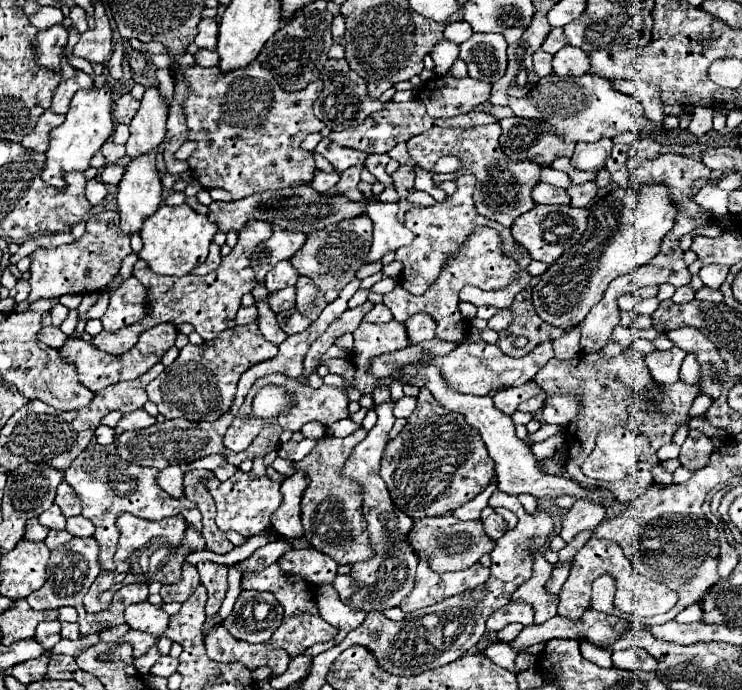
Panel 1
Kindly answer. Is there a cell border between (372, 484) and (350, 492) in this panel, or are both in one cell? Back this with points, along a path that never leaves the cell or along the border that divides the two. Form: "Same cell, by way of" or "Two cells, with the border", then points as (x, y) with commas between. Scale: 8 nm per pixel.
Two cells, with the border (367, 529), (361, 508), (363, 506), (361, 485), (357, 484), (356, 481), (349, 480), (343, 474), (345, 462), (354, 449)

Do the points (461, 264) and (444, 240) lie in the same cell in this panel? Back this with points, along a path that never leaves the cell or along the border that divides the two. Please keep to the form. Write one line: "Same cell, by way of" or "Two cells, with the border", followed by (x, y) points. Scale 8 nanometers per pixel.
Two cells, with the border (437, 278), (444, 268), (445, 262), (448, 262), (449, 258), (457, 254), (457, 250), (461, 249), (465, 238), (468, 238), (469, 234), (473, 233)

